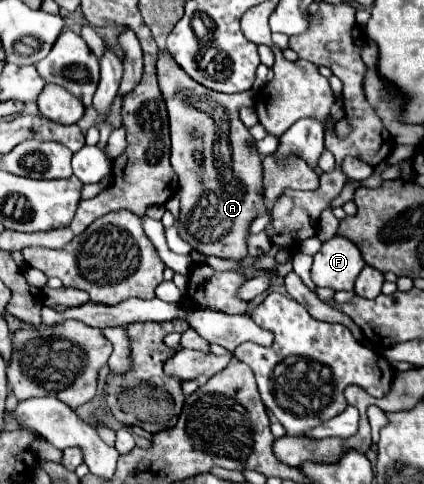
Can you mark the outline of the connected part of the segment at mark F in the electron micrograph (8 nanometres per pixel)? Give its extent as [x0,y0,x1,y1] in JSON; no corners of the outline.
[312,235,364,291]

